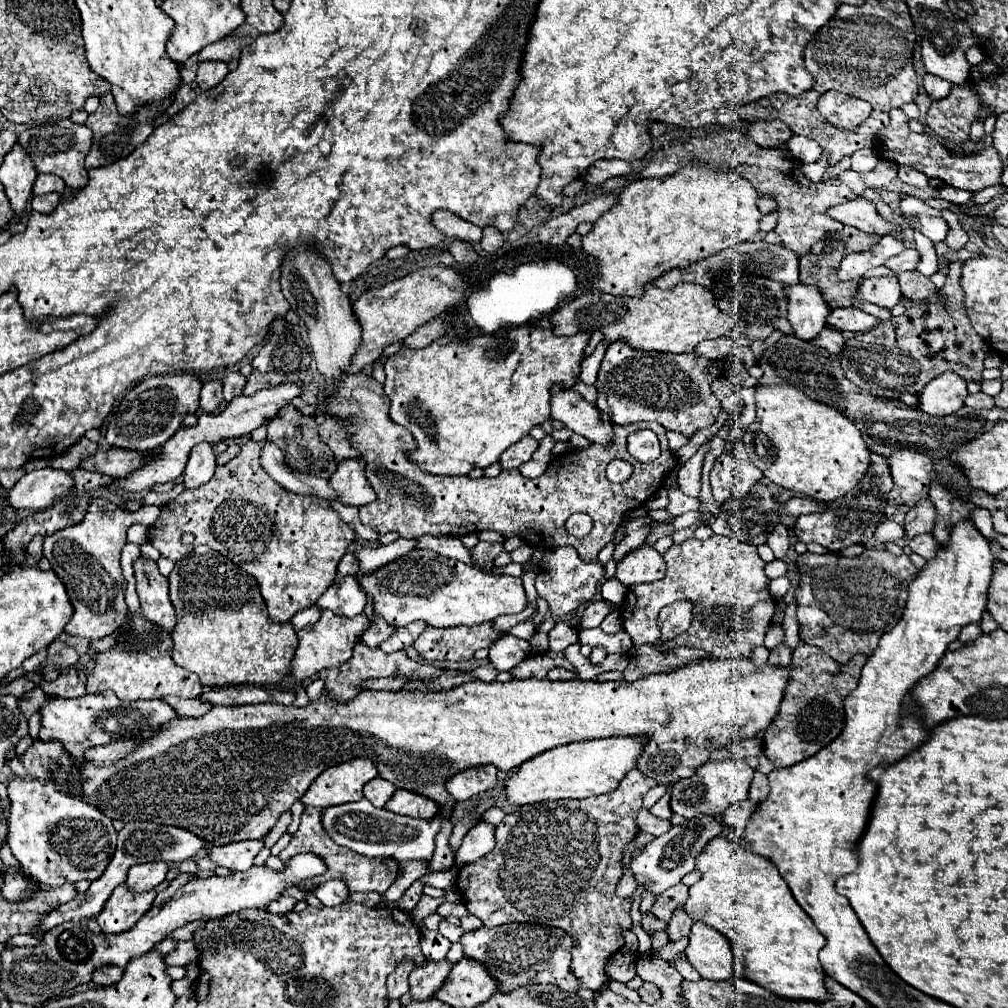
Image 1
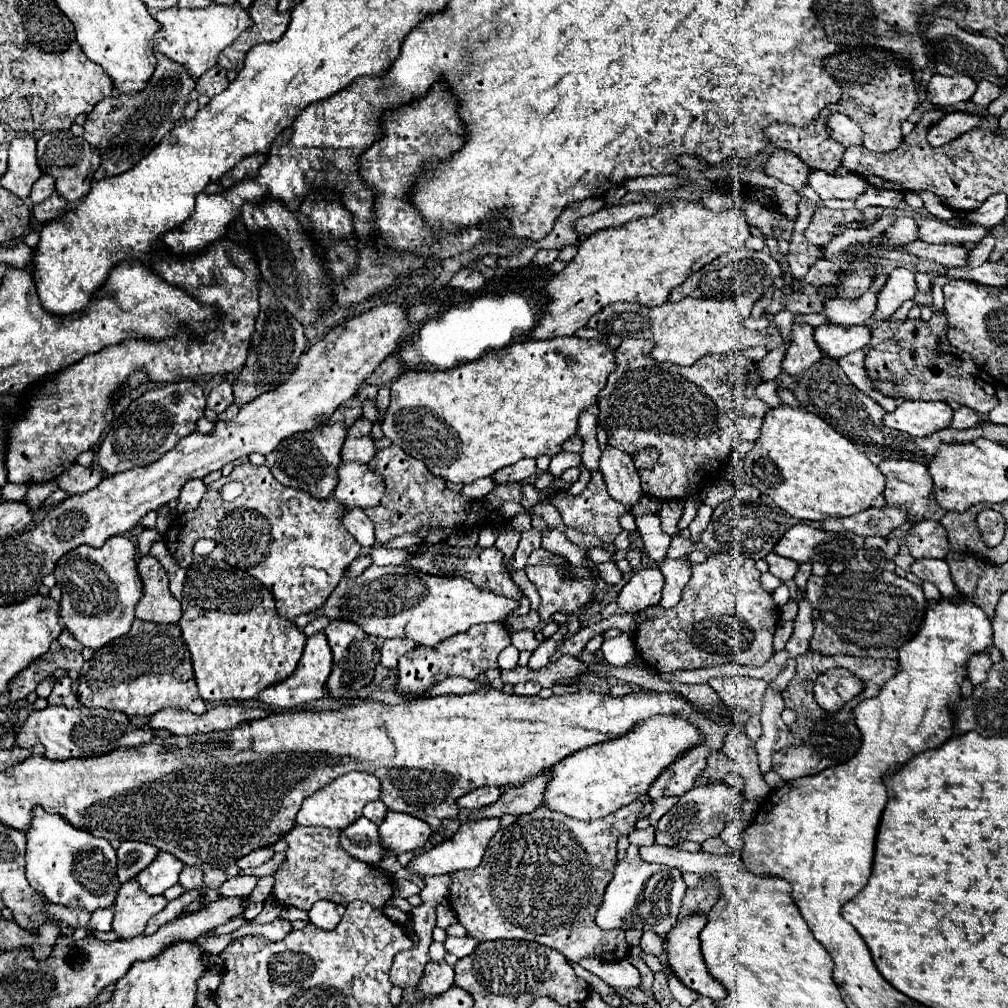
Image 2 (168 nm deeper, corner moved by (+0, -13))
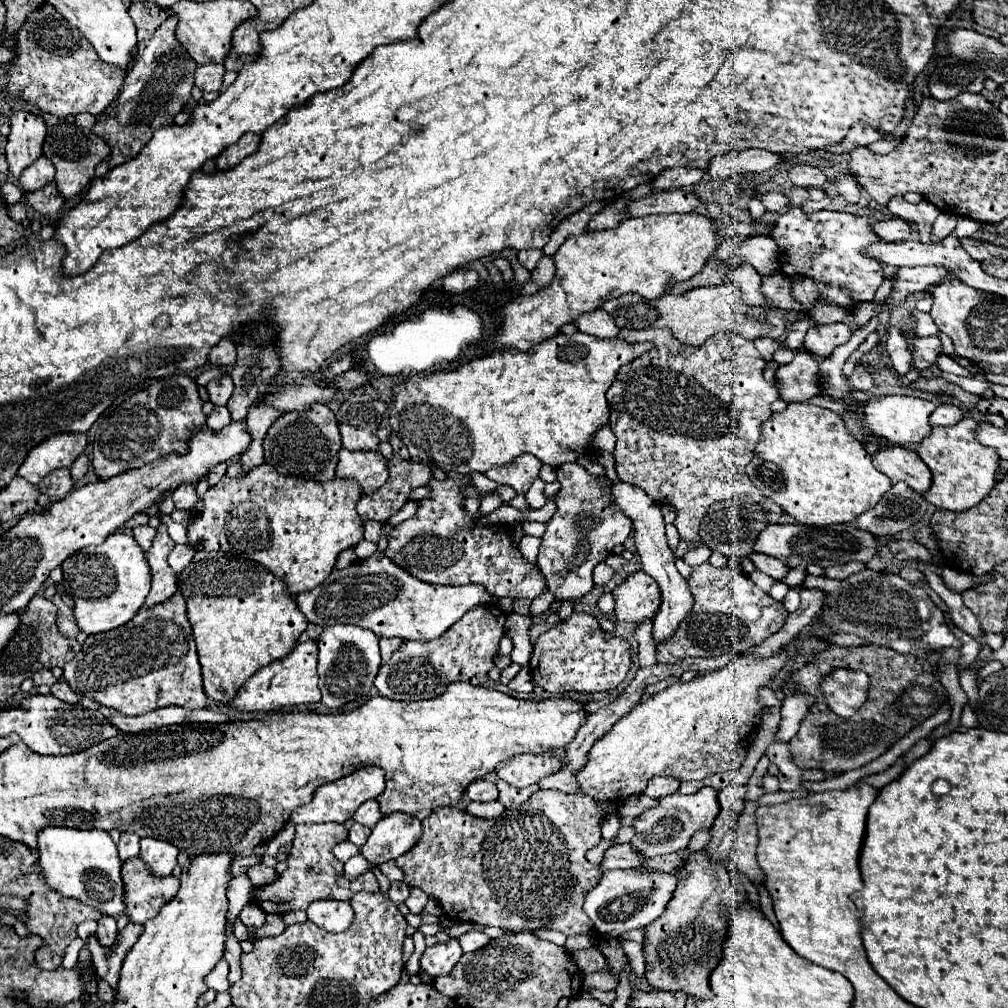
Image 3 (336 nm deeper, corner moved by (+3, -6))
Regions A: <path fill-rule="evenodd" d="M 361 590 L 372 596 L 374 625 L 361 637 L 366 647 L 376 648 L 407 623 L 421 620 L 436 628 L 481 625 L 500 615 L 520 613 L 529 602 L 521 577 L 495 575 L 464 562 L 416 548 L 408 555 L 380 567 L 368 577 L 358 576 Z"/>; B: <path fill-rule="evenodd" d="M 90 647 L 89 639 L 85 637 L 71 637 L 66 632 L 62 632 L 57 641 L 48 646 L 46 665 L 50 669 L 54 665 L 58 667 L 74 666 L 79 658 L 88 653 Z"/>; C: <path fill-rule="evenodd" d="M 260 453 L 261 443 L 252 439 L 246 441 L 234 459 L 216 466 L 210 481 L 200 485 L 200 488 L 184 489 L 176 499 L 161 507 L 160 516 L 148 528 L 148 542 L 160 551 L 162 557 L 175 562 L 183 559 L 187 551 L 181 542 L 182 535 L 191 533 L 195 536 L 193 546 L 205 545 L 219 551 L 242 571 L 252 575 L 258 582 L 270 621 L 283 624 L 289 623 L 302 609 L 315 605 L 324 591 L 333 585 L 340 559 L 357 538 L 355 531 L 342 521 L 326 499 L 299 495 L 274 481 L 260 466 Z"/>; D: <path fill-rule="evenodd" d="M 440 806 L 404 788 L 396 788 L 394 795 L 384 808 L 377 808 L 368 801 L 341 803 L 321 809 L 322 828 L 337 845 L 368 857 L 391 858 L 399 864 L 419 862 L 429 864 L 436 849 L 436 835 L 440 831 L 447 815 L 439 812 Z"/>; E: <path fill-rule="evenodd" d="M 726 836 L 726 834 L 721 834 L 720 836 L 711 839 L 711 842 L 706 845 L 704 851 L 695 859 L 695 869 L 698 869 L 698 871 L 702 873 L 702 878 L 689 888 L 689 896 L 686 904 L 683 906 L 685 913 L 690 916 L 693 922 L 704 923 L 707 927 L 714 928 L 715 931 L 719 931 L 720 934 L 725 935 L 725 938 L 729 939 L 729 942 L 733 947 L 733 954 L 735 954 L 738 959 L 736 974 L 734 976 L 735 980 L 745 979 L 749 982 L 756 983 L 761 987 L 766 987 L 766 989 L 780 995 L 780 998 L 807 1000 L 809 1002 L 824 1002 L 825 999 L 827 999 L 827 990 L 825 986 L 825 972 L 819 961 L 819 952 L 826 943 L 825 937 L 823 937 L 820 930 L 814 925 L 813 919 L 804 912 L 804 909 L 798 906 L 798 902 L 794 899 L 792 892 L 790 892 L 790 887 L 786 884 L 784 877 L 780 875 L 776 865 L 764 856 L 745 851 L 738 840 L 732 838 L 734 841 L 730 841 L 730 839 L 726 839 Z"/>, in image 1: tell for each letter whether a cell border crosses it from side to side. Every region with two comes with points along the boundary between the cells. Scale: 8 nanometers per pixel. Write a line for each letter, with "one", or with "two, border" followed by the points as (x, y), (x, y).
A: two, border (375, 609), (386, 621), (398, 627)
B: two, border (58, 640), (71, 646), (79, 657)
C: one
D: two, border (384, 808), (396, 813), (428, 819), (439, 812)
E: one

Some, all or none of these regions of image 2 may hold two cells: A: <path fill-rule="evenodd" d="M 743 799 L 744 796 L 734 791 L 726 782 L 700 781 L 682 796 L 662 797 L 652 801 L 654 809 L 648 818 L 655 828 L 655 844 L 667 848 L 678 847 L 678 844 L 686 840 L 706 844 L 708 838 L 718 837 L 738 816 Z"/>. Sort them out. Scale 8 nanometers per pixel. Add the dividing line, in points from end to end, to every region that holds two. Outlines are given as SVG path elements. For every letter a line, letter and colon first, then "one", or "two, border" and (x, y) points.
A: two, border (679, 796), (678, 800), (655, 825)

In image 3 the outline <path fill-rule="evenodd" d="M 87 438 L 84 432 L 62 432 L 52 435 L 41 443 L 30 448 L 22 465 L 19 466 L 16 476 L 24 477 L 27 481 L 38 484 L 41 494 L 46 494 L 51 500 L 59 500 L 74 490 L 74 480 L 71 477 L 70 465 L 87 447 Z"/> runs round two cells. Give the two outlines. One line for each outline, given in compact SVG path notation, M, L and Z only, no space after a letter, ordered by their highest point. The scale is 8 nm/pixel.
M62 432L41 440L41 443L30 448L16 476L38 484L54 469L70 468L77 456L84 453L87 438L84 432Z
M70 468L54 469L38 483L41 494L46 494L51 500L59 500L74 490L74 480Z

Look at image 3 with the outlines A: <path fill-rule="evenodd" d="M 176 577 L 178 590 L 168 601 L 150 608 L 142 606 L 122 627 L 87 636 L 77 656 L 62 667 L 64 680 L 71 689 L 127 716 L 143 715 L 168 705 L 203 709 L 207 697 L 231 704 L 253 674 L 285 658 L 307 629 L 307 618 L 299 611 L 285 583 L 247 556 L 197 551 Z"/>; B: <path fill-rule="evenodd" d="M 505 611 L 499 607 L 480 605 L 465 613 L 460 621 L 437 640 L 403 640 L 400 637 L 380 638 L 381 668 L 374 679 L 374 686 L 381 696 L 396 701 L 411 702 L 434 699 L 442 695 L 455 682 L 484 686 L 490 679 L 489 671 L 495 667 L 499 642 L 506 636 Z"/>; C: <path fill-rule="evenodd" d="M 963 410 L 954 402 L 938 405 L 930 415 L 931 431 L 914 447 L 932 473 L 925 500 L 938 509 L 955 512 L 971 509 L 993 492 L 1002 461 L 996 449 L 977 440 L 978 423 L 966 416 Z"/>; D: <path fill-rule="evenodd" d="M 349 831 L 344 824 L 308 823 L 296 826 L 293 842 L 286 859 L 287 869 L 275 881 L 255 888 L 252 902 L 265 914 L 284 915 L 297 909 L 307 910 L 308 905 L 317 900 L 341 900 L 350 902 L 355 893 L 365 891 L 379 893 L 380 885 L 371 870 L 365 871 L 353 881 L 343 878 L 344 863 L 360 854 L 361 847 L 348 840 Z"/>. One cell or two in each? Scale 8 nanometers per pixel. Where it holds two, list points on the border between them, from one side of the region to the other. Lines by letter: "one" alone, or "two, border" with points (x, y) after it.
A: two, border (179, 589), (184, 599), (186, 619), (190, 624), (195, 644), (202, 688), (208, 696)
B: two, border (404, 640), (392, 653), (382, 664)
C: two, border (966, 416), (954, 424), (932, 426)
D: two, border (347, 839), (342, 840), (332, 849), (332, 852), (343, 863)

